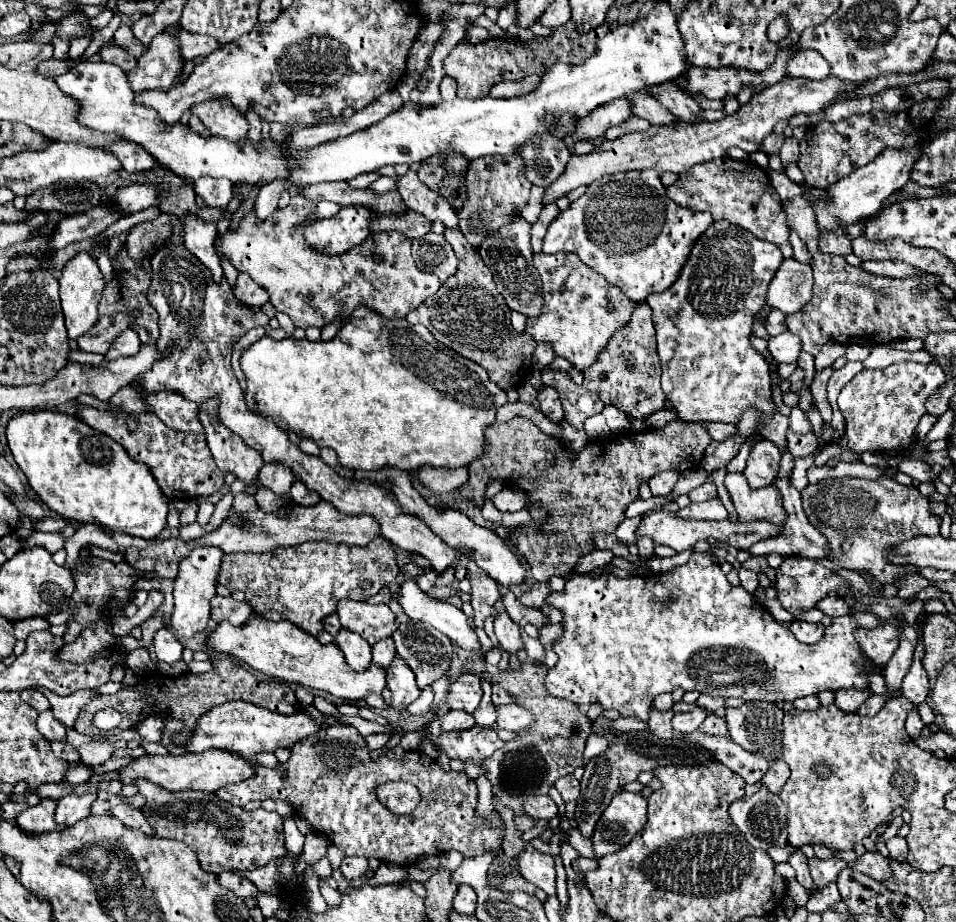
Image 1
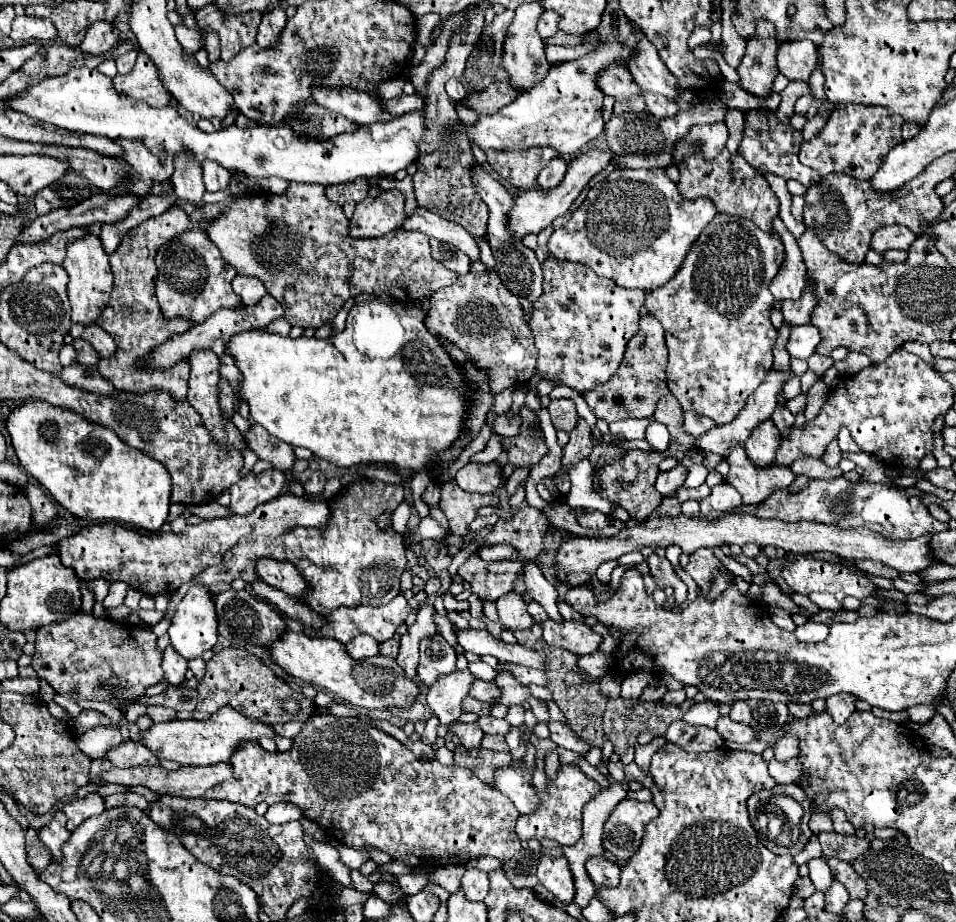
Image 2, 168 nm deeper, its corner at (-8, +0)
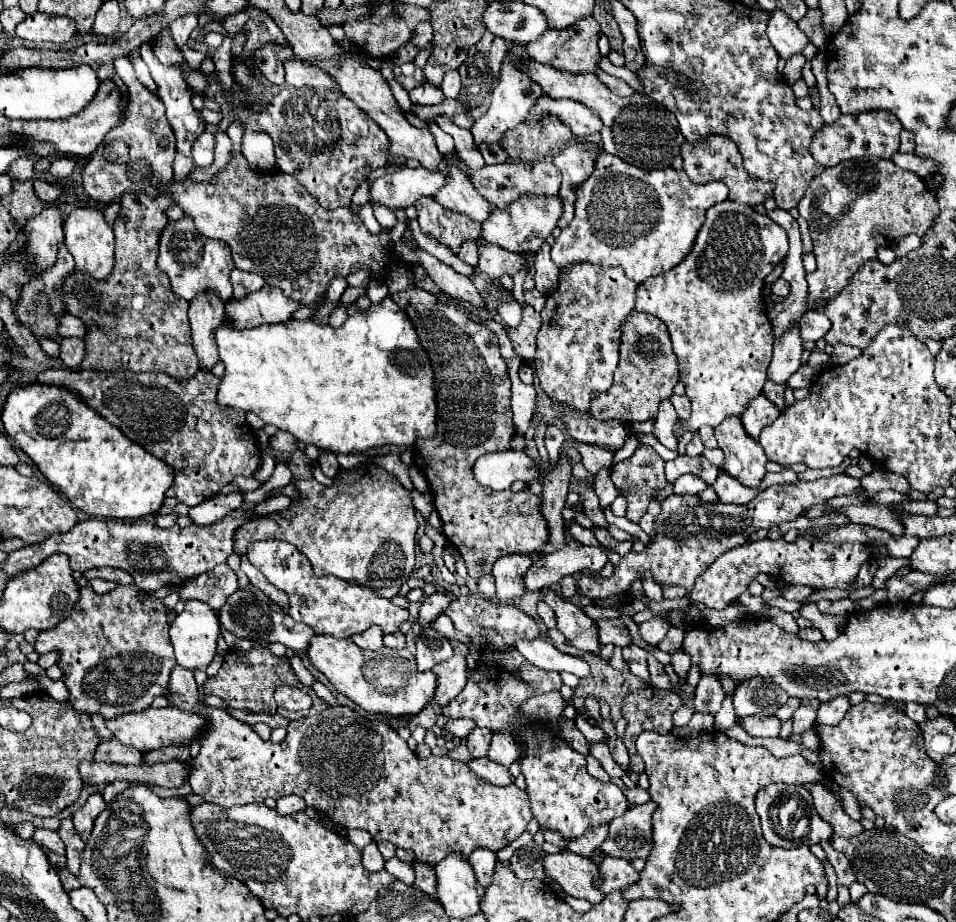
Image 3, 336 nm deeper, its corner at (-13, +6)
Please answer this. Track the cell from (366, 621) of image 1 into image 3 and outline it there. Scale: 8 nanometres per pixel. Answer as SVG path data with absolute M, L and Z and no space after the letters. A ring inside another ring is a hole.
M259 540L247 548L249 562L267 580L289 596L289 616L297 622L309 624L317 634L327 634L335 638L351 638L377 624L385 634L399 630L401 622L409 618L405 608L397 608L389 600L377 596L371 588L359 586L355 582L343 582L333 576L317 578L305 554L301 554L293 544L285 540Z

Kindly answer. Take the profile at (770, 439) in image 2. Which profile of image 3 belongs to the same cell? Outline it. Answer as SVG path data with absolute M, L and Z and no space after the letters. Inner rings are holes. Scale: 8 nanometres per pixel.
M759 394L757 398L753 398L749 402L747 410L741 414L741 422L743 422L745 430L747 430L747 434L757 440L761 430L765 426L769 426L771 422L775 422L779 414L781 412L777 410L777 406L773 402L769 402L763 394Z

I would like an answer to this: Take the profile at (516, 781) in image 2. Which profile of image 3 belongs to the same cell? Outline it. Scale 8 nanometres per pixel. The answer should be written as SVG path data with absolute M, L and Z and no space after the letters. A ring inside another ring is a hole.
M477 758L477 760L471 760L467 764L471 768L473 774L477 774L479 778L495 784L495 786L509 786L513 784L513 778L509 774L509 770L505 766L499 766L495 762L491 762L489 758Z

